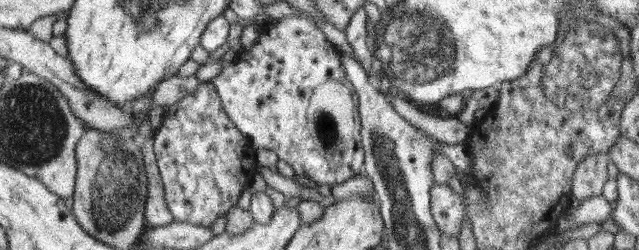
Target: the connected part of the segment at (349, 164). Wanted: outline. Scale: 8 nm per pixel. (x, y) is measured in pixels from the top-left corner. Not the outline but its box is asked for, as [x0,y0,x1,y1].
[212,16,365,185]

